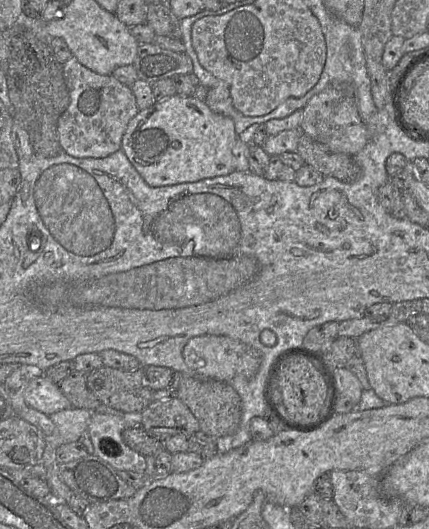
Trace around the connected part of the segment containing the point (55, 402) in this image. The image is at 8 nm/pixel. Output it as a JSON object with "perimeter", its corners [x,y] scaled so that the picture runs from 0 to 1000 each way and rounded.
{"perimeter":[[[103,707],[68,722],[56,752],[68,769],[112,786],[166,769],[138,728],[117,720]]]}

